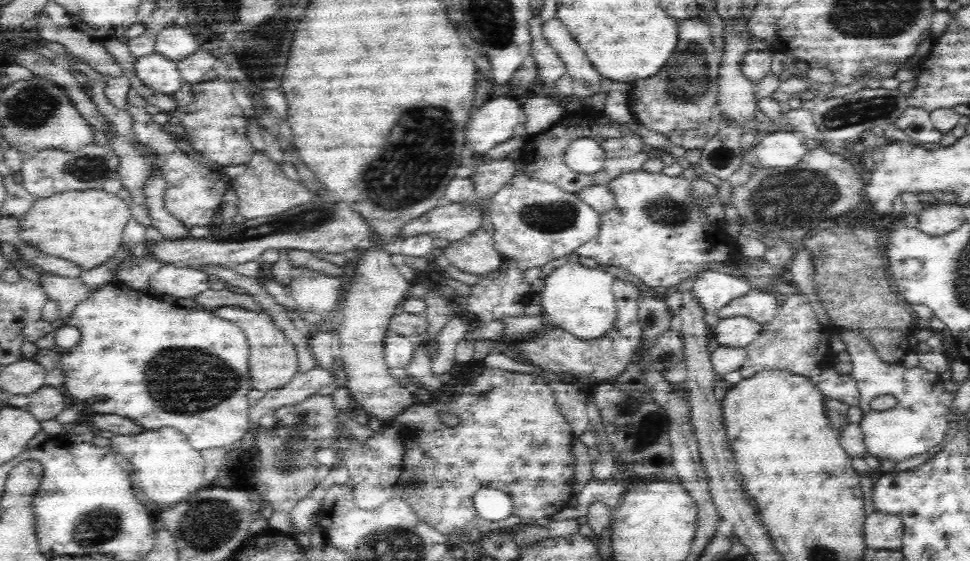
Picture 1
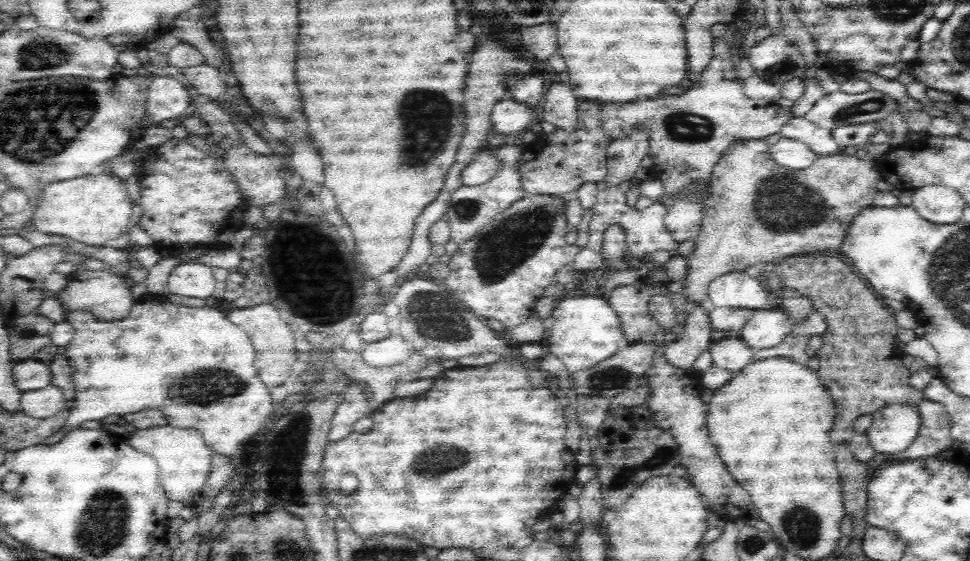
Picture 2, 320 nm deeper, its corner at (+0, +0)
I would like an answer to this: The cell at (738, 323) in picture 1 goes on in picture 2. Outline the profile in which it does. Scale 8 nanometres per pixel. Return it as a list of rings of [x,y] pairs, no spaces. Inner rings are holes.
[[[782,308],[755,310],[738,336],[750,348],[771,349],[790,336],[793,322]]]

